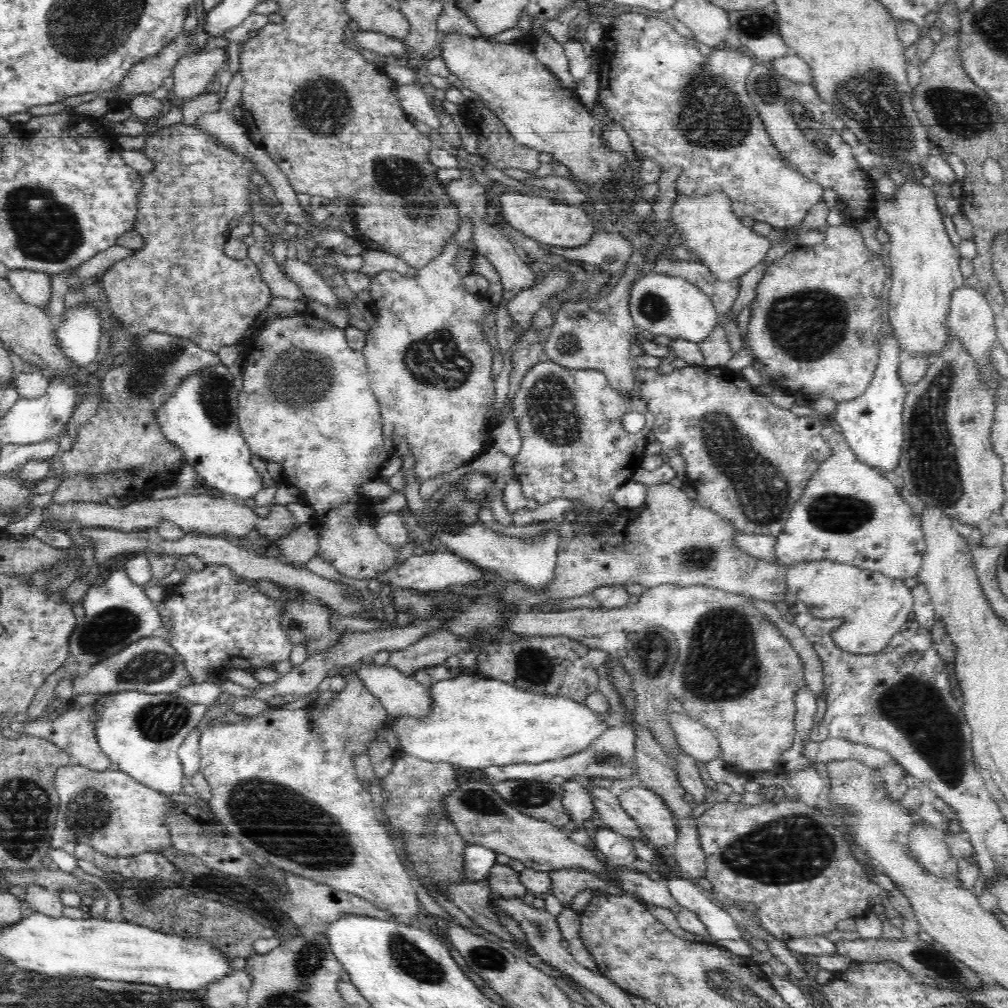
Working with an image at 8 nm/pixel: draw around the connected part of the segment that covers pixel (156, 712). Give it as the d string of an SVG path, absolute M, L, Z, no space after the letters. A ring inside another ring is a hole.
M124 691L100 697L109 698L108 704L104 704L104 716L97 722L97 743L101 751L138 782L164 794L182 792L186 778L177 750L212 708L212 703L192 704L177 691L162 694Z

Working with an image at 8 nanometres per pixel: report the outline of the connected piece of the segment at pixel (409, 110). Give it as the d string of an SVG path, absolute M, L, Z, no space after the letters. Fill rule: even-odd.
M418 84L400 85L398 89L401 106L404 107L405 114L412 120L420 120L427 124L433 131L441 125L435 105L427 99L426 94Z

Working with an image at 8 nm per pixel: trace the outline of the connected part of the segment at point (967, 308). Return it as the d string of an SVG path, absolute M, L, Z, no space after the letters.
M962 285L960 289L953 293L946 316L945 328L947 328L947 334L951 340L961 342L966 352L974 357L974 362L978 365L979 380L982 380L984 387L988 390L1001 387L1006 380L998 373L990 361L990 351L998 343L994 319L993 310L990 308L986 297L975 288Z

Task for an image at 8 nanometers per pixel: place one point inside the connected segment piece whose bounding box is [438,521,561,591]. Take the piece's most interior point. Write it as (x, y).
(516, 560)

